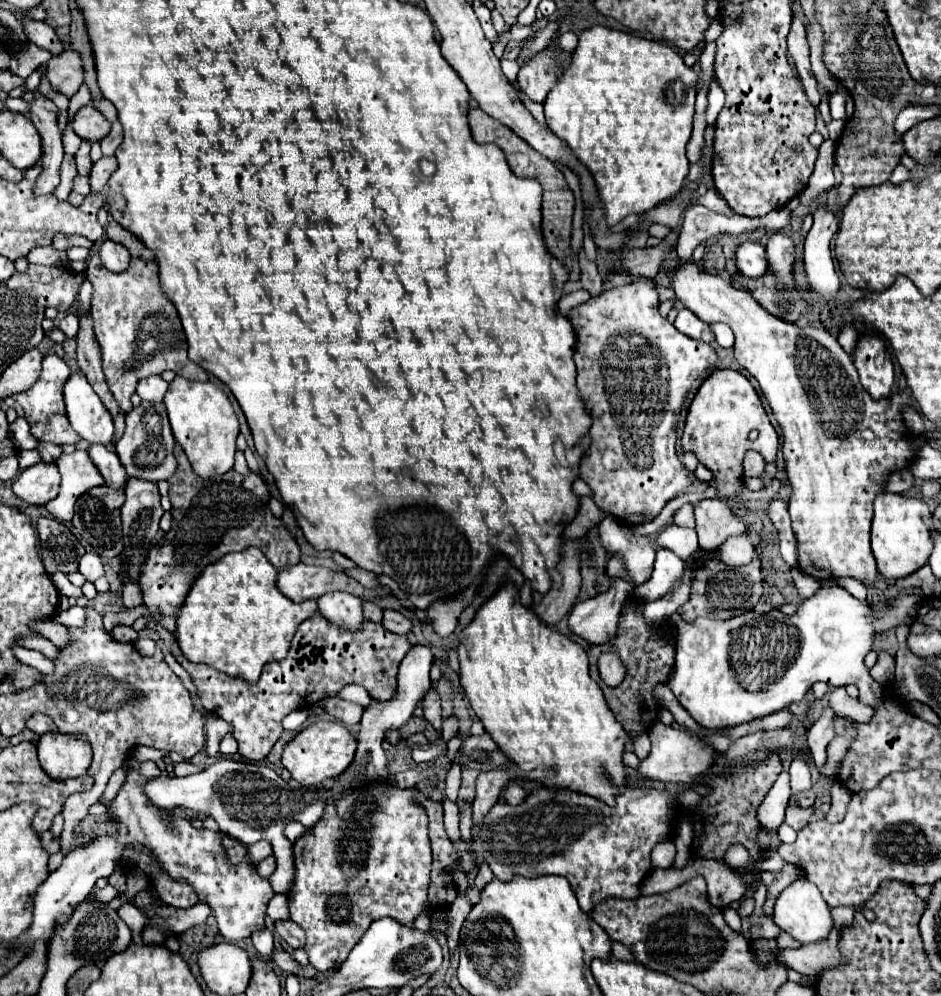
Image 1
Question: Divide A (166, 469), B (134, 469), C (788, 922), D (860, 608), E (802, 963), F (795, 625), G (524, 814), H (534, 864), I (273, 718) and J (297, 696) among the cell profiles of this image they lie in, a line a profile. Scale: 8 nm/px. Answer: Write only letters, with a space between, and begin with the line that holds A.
A B
C
D F
E
G H
I J

